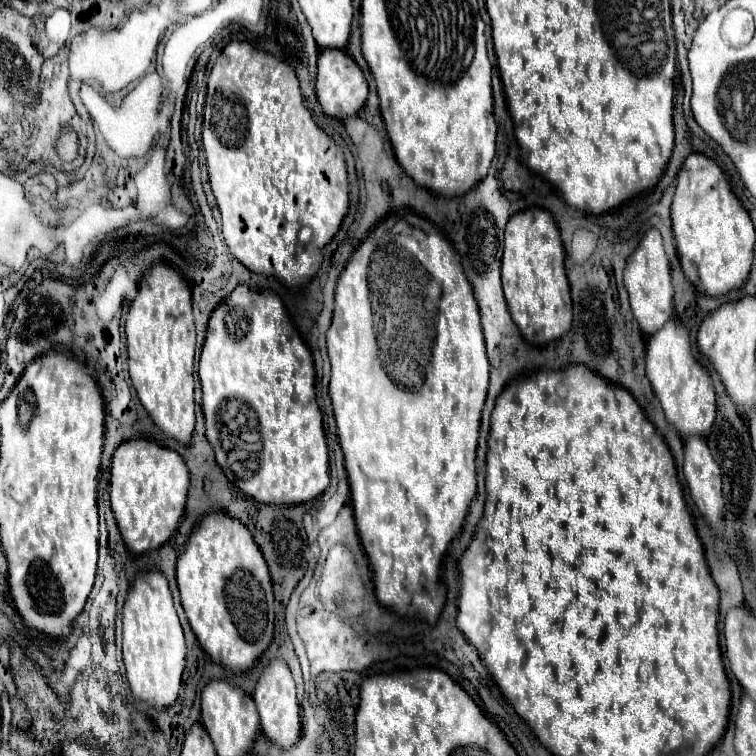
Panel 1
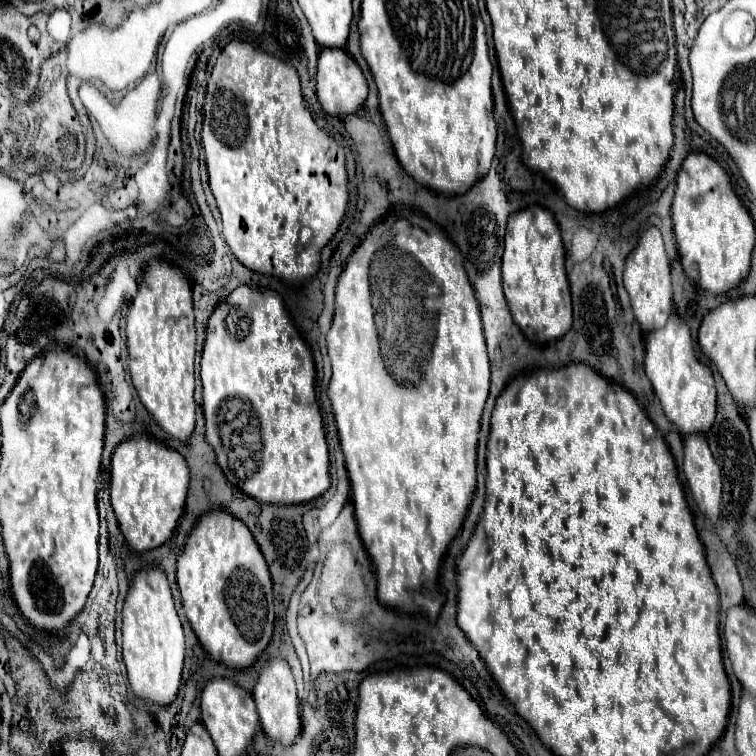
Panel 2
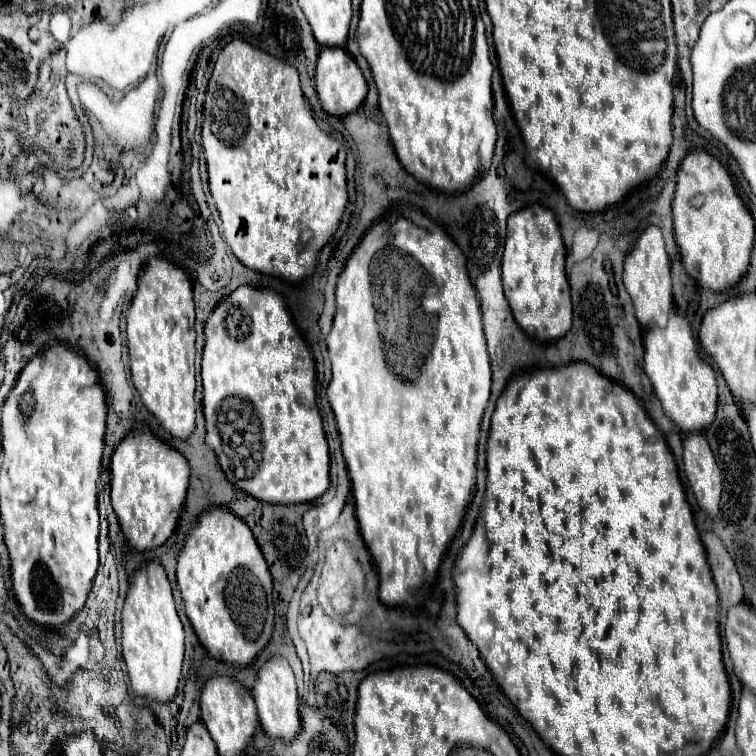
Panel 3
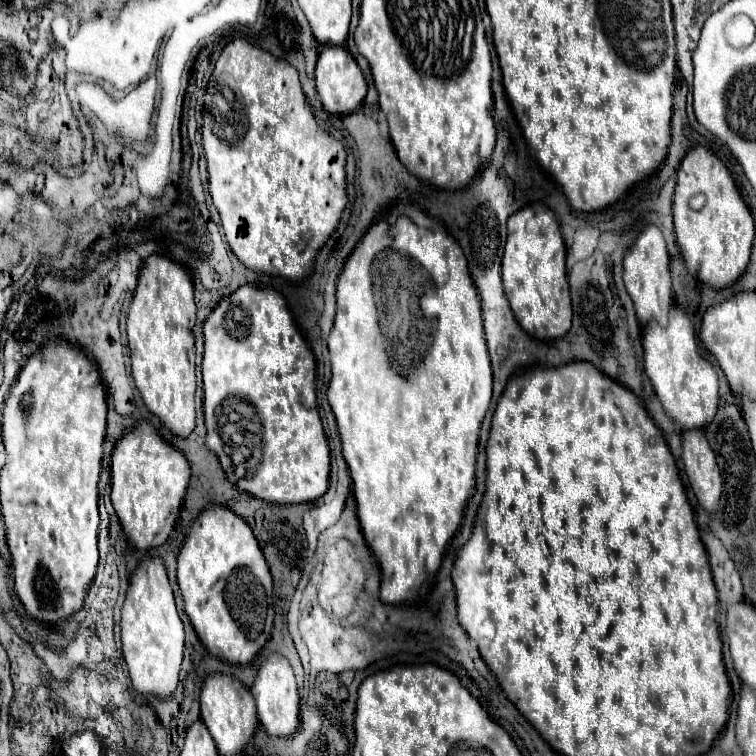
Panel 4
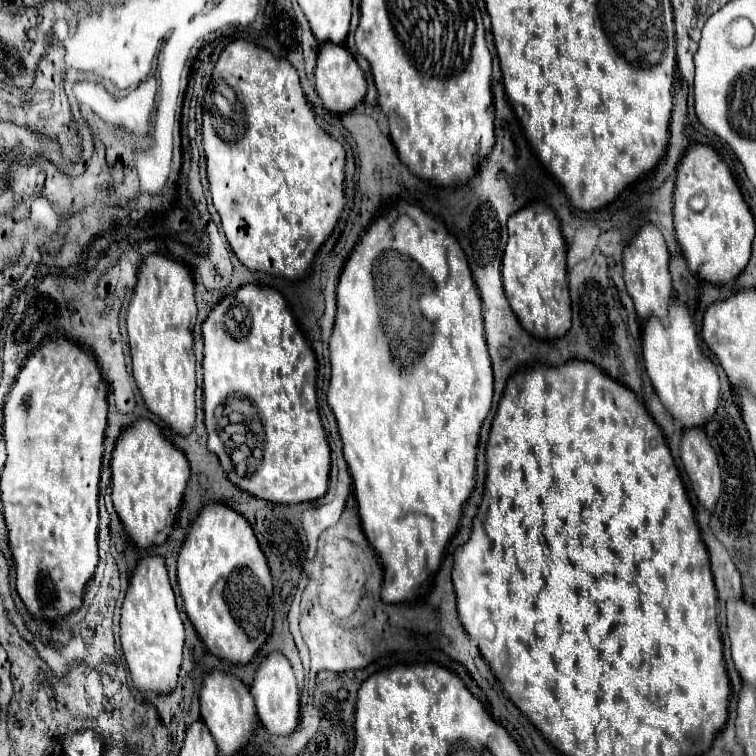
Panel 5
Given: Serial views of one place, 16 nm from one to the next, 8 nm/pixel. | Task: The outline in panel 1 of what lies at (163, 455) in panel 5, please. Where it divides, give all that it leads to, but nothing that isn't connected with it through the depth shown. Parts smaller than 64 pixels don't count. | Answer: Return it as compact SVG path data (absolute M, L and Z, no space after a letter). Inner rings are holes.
M144 438L120 444L110 466L110 506L126 548L132 554L158 550L176 532L184 514L188 468L180 454Z

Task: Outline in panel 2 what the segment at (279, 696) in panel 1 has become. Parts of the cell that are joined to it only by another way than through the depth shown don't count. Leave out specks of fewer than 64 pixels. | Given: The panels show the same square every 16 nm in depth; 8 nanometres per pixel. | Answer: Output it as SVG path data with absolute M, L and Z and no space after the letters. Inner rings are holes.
M272 658L262 668L260 678L254 686L252 698L256 702L264 734L268 738L280 742L282 746L292 746L296 742L300 730L302 730L302 724L300 724L300 702L298 702L298 696L296 696L296 682L294 682L294 676L292 676L286 660Z

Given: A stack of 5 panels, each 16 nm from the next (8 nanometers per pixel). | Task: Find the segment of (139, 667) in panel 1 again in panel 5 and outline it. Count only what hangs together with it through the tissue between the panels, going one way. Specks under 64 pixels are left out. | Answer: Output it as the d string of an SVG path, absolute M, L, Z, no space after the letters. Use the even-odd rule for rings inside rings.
M160 556L142 558L130 578L130 586L122 604L120 640L126 666L138 692L156 692L162 696L174 692L182 664L184 624L176 610L176 598Z

